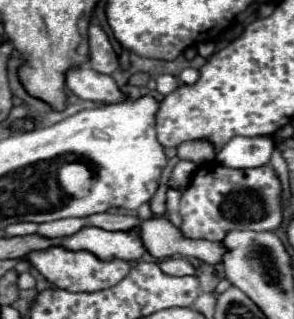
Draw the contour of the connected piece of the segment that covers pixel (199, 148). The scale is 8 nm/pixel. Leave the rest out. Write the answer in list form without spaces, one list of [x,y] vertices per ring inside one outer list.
[[[187,141],[177,147],[177,157],[193,163],[209,163],[215,159],[215,151],[207,141]]]

